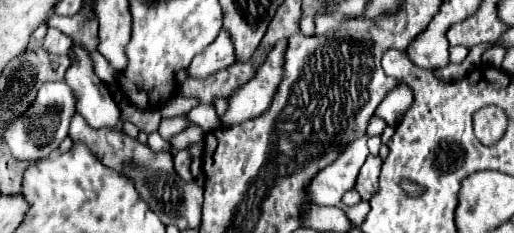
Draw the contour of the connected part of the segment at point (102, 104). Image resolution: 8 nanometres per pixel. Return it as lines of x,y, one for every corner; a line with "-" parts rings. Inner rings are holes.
72,45
70,67
66,71
66,85
76,97
76,111
90,127
118,125
120,109
108,85
96,75
90,53
84,45

